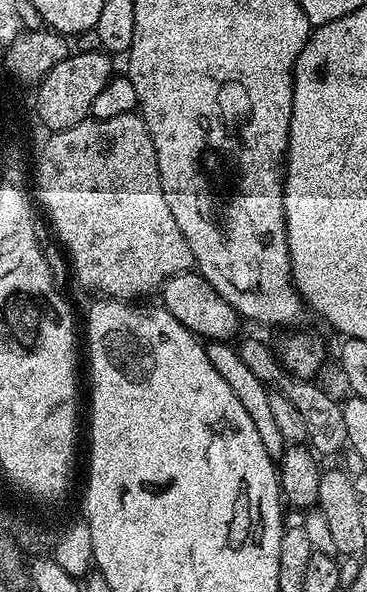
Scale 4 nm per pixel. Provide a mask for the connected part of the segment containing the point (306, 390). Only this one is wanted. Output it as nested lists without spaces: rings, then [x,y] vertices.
[[[247,337],[242,342],[240,340],[238,348],[242,361],[256,374],[257,379],[268,388],[280,391],[299,410],[304,420],[308,444],[318,456],[335,455],[343,447],[345,449],[348,446],[345,415],[339,401],[336,402],[325,390],[315,385],[316,382],[298,379],[284,370],[276,352],[271,347],[269,349],[261,340]]]

